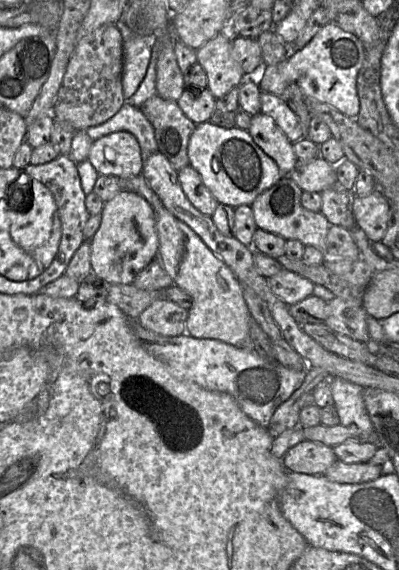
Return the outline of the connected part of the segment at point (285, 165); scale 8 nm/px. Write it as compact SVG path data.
M261 112L253 115L247 132L254 142L275 161L283 176L288 176L297 163L297 157L292 142L273 119Z

